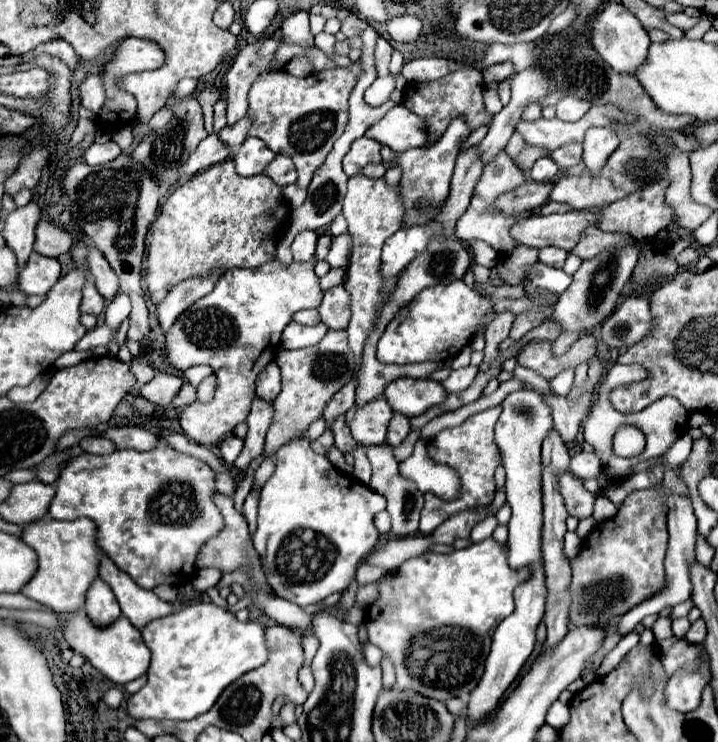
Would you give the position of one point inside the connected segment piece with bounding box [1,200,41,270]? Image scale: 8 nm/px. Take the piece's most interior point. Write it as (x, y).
(19, 232)

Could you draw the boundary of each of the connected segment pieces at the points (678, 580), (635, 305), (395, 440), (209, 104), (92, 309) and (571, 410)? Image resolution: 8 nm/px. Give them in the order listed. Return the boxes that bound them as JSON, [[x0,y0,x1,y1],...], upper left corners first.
[[617,496,697,634],[601,296,651,350],[387,412,411,448],[197,86,221,134],[81,282,105,316],[541,392,593,444]]

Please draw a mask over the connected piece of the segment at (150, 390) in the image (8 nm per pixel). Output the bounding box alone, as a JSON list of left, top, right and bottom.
[141,372,183,406]

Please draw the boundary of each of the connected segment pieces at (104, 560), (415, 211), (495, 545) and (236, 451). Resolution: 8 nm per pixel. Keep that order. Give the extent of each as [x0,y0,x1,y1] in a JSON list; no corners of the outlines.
[[99,554,171,630],[381,118,471,226],[367,538,531,702],[219,434,243,466]]

